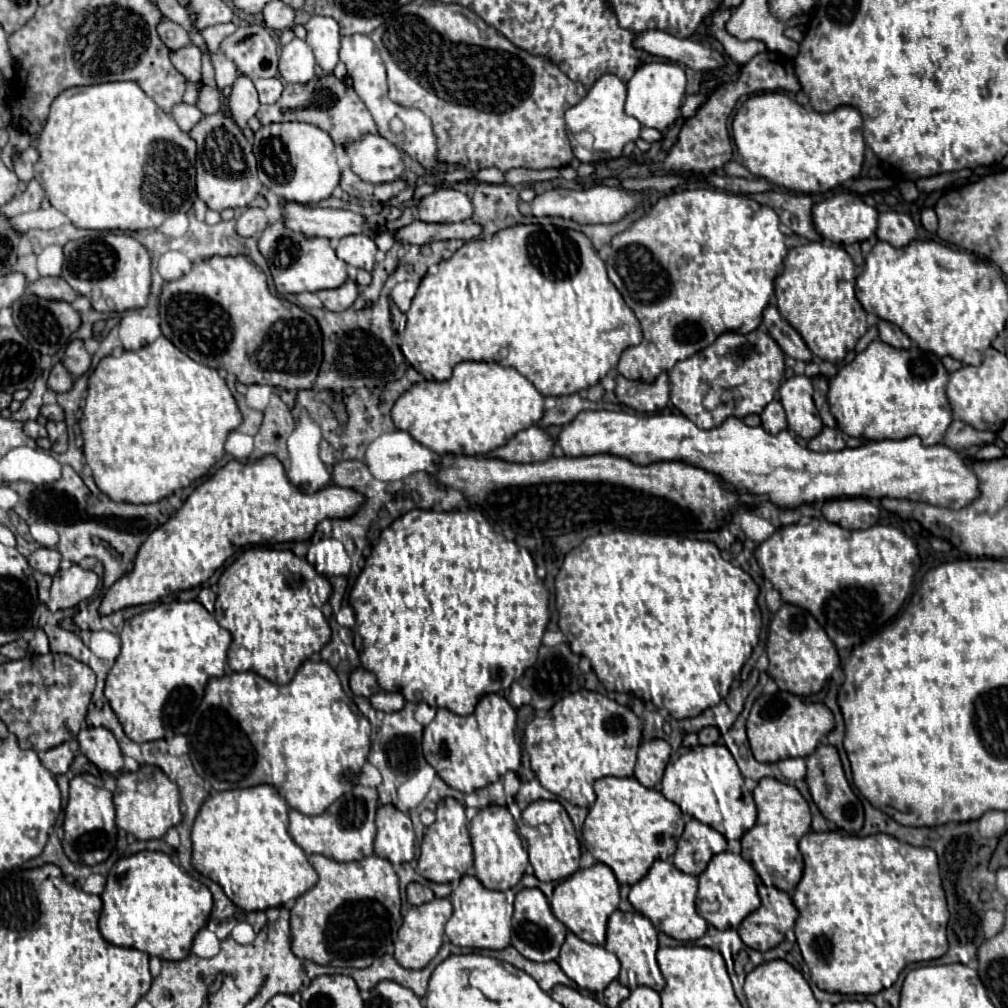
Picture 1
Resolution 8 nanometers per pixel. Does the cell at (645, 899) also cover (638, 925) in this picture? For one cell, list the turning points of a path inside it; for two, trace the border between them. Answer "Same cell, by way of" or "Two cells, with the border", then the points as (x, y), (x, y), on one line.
Two cells, with the border (635, 912), (639, 912), (647, 917), (653, 924), (653, 927), (657, 928), (658, 932)

